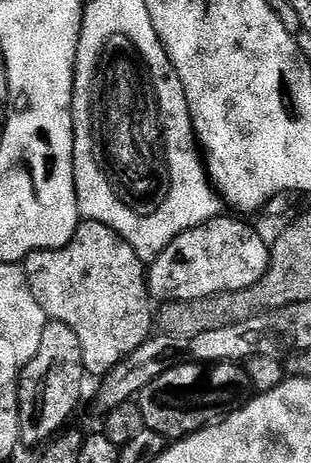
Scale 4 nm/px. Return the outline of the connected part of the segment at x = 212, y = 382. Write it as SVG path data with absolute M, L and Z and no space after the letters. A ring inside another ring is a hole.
M235 363L183 364L164 372L164 376L156 376L156 380L138 395L136 405L144 416L146 429L168 440L181 440L198 430L213 427L233 414L243 405L246 390L247 377Z

